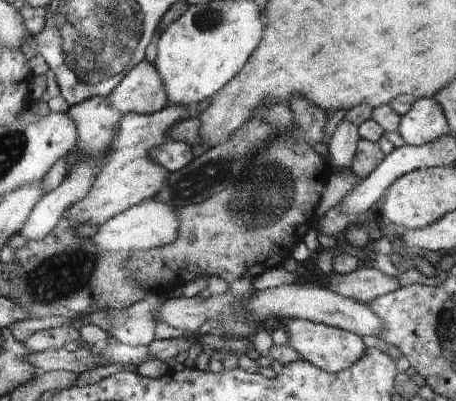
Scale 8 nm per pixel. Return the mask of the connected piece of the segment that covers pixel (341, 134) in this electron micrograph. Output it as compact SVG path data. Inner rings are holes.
M342 119L331 135L329 153L333 159L333 170L347 171L357 153L359 143L358 127Z

